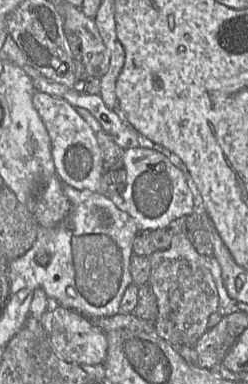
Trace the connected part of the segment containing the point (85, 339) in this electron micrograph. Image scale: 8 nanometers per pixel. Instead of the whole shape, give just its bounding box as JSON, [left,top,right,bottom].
[41,305,108,365]

